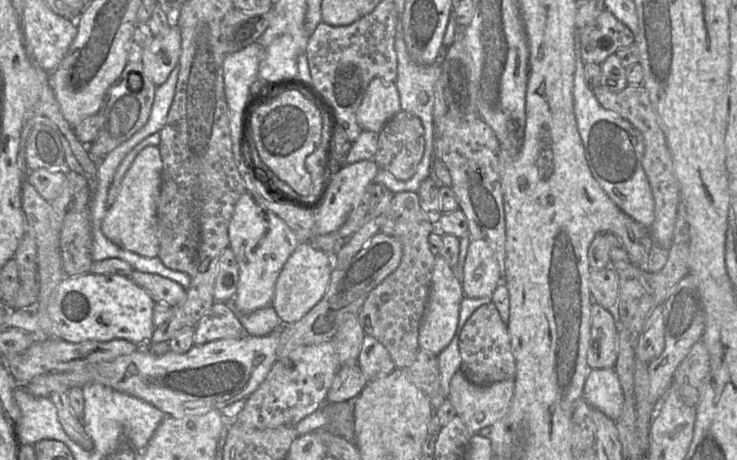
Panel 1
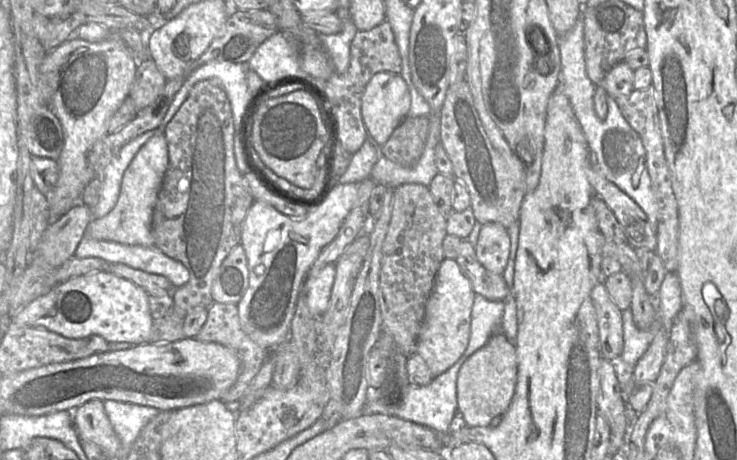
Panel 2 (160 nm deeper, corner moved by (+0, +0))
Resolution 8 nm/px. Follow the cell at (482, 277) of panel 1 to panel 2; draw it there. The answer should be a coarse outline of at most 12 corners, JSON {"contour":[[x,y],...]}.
{"contour":[[482,225],[478,261],[503,274],[510,256],[508,228]]}

